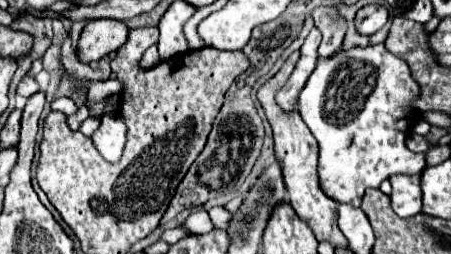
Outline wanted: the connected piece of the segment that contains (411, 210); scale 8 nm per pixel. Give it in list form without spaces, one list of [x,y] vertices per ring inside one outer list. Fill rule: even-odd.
[[[392,175],[392,209],[400,217],[412,217],[420,213],[422,207],[422,191],[420,191],[420,175]]]

